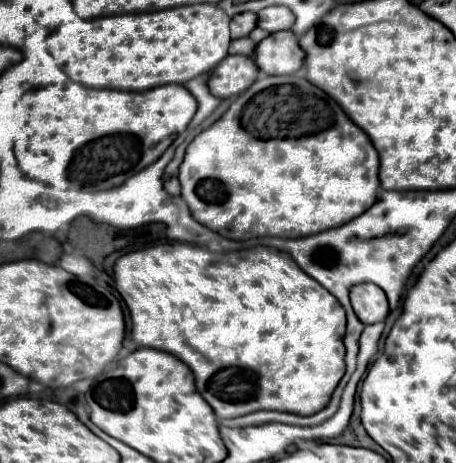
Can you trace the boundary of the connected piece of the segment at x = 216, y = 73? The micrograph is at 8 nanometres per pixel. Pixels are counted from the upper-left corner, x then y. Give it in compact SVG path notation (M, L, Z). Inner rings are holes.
M227 55L209 75L209 91L217 99L229 99L235 97L247 87L253 85L257 79L259 69L251 57L245 55Z

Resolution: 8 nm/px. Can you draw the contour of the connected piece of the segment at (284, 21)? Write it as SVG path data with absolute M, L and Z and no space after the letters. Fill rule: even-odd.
M265 7L257 13L257 27L269 33L291 29L291 23L295 23L295 15L287 7Z

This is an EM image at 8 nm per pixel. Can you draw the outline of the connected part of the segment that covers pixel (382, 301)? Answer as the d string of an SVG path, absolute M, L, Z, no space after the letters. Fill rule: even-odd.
M375 283L353 285L351 287L351 305L353 305L359 321L365 325L383 321L387 317L387 311L389 311L387 295Z

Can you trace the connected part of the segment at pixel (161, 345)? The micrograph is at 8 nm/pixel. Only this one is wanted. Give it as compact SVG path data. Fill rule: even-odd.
M171 243L171 245L155 245L145 249L131 251L121 255L115 261L113 267L113 277L115 277L115 287L119 295L123 297L129 315L131 315L131 339L137 345L143 347L153 347L165 353L175 355L181 359L195 375L195 387L199 395L213 407L217 417L229 419L229 417L241 417L259 409L273 409L273 411L287 411L287 413L297 413L297 415L311 415L321 411L329 399L331 393L335 391L339 379L345 373L345 347L343 347L343 335L345 335L345 311L341 303L315 279L305 275L299 265L293 263L293 259L287 253L279 253L277 249L269 247L255 247L249 251L245 257L233 257L229 253L211 253L207 249L189 245L189 243Z

